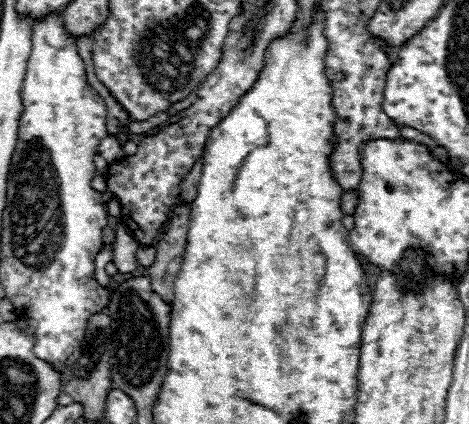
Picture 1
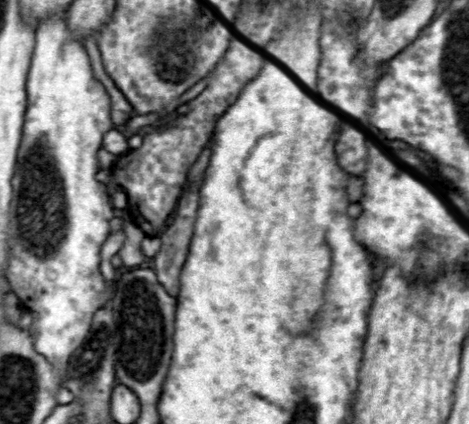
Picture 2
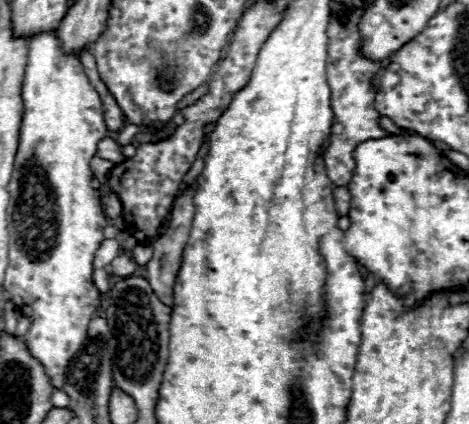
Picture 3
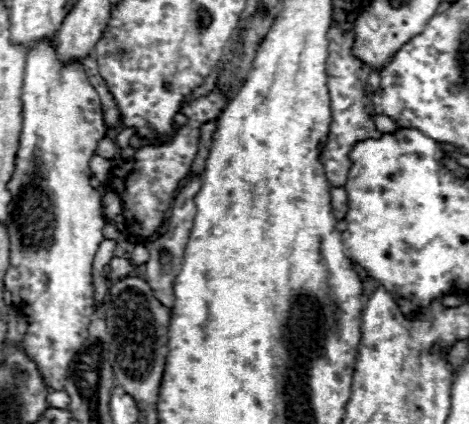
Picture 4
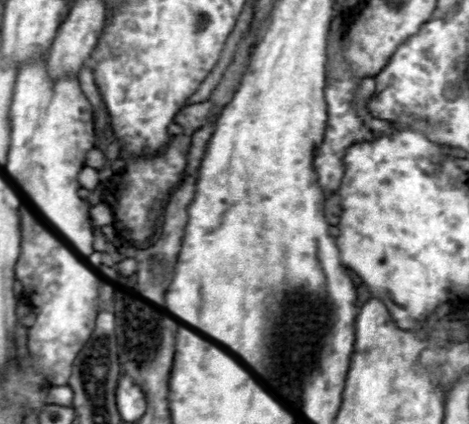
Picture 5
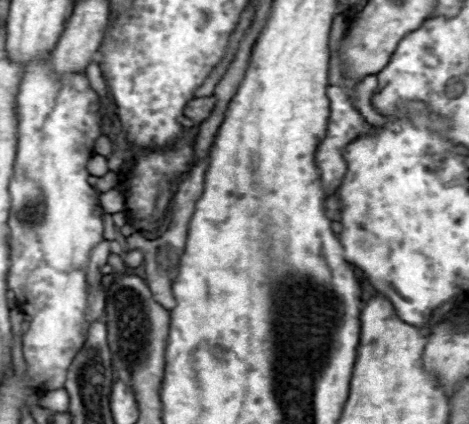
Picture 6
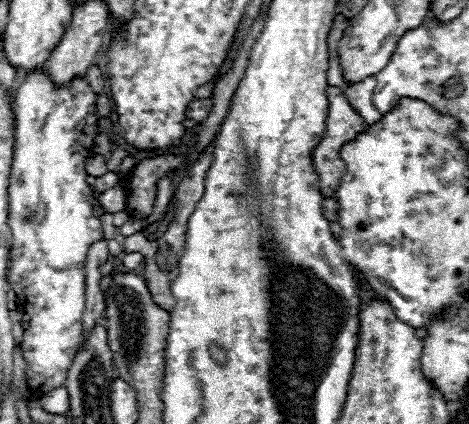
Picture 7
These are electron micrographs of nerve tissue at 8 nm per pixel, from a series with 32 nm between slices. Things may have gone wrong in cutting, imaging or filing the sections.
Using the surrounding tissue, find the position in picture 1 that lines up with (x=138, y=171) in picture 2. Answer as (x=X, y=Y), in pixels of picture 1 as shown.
(x=132, y=179)

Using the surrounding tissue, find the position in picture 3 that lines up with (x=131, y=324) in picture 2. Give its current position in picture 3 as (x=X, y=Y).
(x=126, y=331)

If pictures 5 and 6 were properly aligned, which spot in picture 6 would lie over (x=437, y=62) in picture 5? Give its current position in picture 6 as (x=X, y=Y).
(x=440, y=58)

